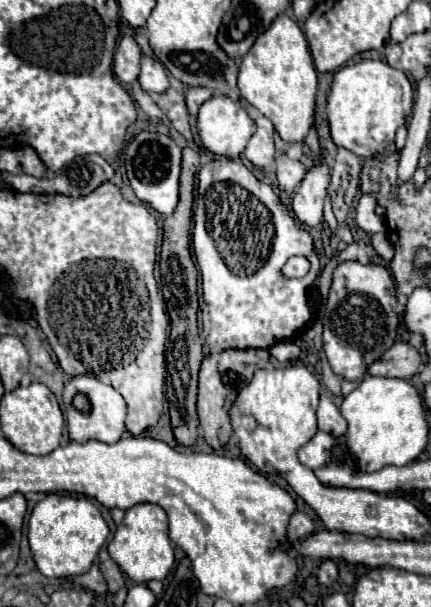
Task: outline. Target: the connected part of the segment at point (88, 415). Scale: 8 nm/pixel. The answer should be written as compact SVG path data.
M91 375L73 377L65 385L63 403L67 409L67 431L73 441L85 443L85 439L97 439L101 443L115 443L121 439L125 431L125 413L127 413L125 401L113 387L103 385L97 377Z

